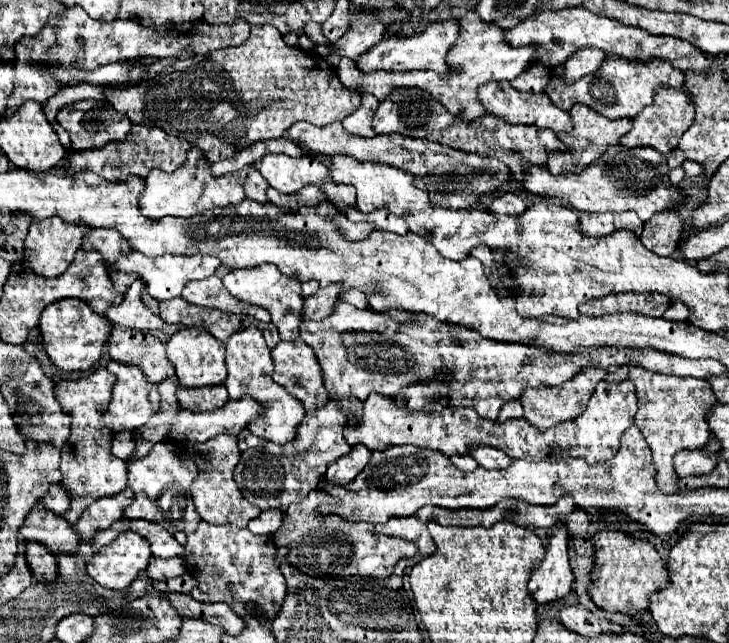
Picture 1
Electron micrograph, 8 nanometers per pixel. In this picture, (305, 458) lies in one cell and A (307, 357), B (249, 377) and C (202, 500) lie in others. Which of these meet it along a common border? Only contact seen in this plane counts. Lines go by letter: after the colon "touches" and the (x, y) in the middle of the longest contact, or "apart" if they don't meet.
A: touches (319, 407)
B: touches (291, 439)
C: touches (238, 486)

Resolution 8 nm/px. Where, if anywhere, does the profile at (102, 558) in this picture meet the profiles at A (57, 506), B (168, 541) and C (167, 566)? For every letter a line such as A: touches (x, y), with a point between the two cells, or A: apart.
A: apart
B: touches (149, 544)
C: touches (147, 565)

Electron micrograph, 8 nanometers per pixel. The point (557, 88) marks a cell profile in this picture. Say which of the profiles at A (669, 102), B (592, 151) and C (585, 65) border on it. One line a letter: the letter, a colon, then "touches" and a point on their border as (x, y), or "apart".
A: touches (654, 96)
B: touches (598, 112)
C: touches (583, 75)

